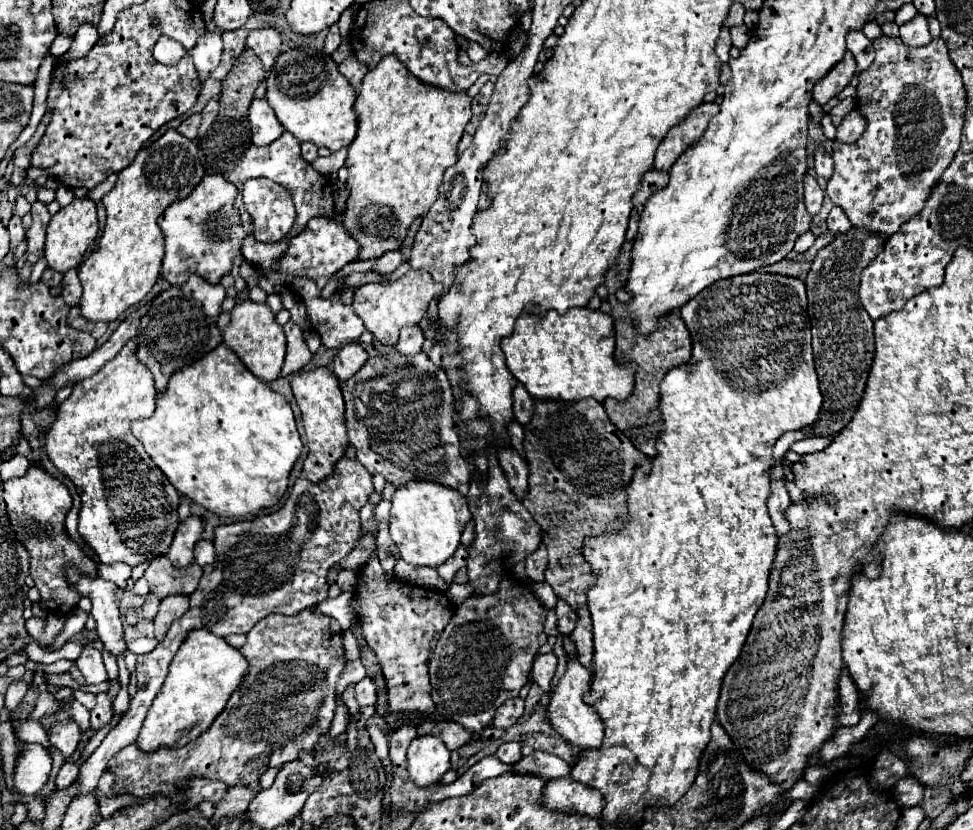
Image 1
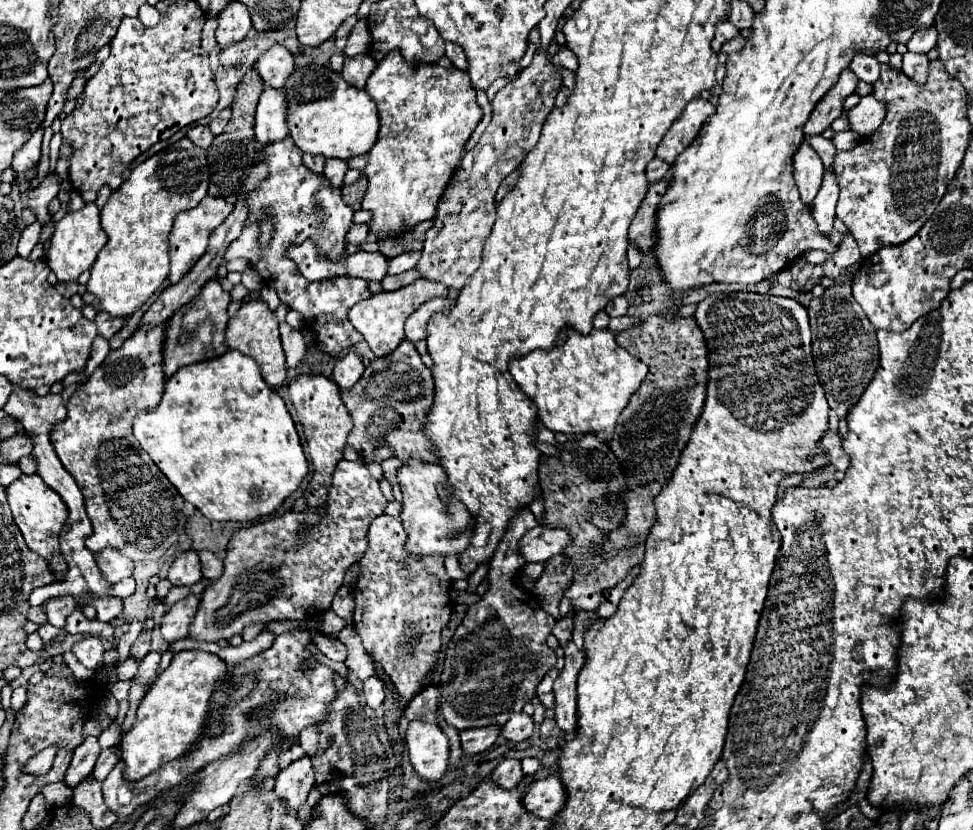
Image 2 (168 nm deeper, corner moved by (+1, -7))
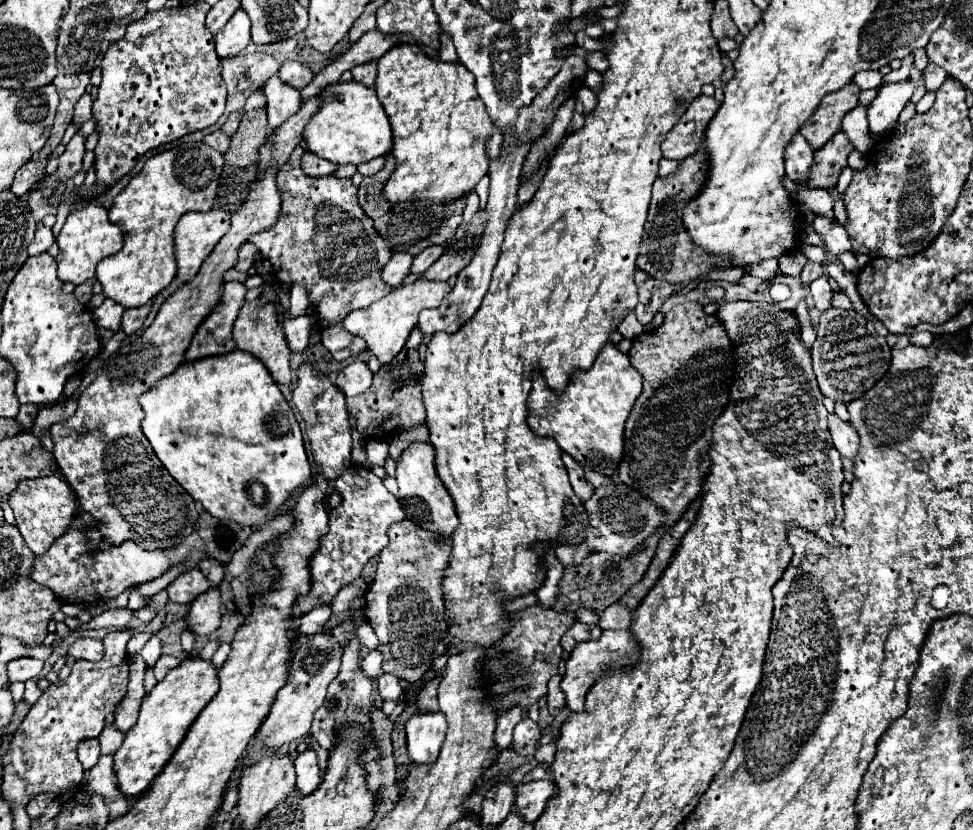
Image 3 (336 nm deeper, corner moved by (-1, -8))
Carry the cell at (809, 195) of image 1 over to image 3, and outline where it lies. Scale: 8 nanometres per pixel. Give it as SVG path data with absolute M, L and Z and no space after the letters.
M795 134L793 140L785 148L785 172L793 182L805 180L807 172L813 164L815 152L807 144L807 140L801 134Z

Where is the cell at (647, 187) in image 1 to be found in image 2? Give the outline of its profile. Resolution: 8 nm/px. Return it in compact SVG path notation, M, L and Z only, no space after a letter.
M653 159L649 165L647 165L647 181L653 183L655 179L663 179L663 175L669 171L669 165L659 161L659 159Z

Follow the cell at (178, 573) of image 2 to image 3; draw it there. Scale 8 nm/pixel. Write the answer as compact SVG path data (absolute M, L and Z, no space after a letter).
M193 568L185 574L181 574L179 578L175 578L169 586L169 600L175 604L191 604L191 600L195 600L195 596L203 594L209 590L209 580L201 574L199 568Z

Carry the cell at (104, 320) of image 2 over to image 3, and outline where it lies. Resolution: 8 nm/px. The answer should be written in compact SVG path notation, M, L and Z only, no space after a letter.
M149 302L149 304L143 304L143 306L137 306L137 308L127 308L127 310L123 312L121 330L123 330L125 334L137 332L137 330L143 326L149 310L151 310L151 302Z

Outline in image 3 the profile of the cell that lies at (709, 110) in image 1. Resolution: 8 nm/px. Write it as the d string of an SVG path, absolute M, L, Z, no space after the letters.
M697 96L681 120L671 128L665 142L661 144L663 158L669 160L685 160L695 154L703 144L703 132L711 122L713 114L719 110L719 102L709 96Z

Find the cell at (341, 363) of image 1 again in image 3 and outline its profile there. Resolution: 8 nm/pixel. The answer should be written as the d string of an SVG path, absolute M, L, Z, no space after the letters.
M355 360L353 364L349 364L339 372L335 384L345 392L345 396L357 396L371 386L371 376L373 374L367 368L367 364L361 360Z

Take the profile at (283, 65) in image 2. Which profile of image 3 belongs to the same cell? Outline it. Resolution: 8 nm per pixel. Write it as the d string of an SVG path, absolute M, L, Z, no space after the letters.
M285 62L281 68L279 68L279 72L277 72L277 76L285 82L285 84L291 84L293 88L305 88L311 80L313 80L313 72L311 72L311 68L309 66L305 66L305 64L301 64L301 62Z

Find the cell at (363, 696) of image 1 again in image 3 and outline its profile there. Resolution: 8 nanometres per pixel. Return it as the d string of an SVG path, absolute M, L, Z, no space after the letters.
M381 674L379 676L379 692L381 692L383 700L399 700L399 696L403 694L399 680L401 678L395 674Z

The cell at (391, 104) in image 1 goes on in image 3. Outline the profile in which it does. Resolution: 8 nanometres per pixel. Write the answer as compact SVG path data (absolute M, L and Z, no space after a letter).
M397 44L379 58L375 90L387 116L391 116L389 120L393 128L391 154L397 160L397 168L393 176L387 180L383 196L391 204L419 198L449 202L455 200L455 196L459 198L469 190L473 190L475 184L489 170L487 140L493 134L493 120L487 116L487 110L483 108L479 94L475 92L475 76L471 76L471 72L461 62L433 60L415 44Z

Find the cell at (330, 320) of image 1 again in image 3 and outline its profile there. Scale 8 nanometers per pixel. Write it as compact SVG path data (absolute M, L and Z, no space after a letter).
M297 146L295 152L289 156L287 164L281 166L277 182L279 182L283 206L277 224L267 232L251 236L249 242L253 242L261 250L261 254L271 260L273 270L281 280L281 284L285 286L305 284L309 288L313 310L317 312L319 318L323 346L333 354L337 362L343 362L349 356L357 356L367 348L359 336L353 336L343 328L343 320L351 310L369 308L375 300L381 300L393 290L389 284L381 280L381 268L391 258L393 250L385 244L385 240L375 230L373 220L359 206L357 186L353 186L351 182L343 182L335 176L327 176L327 178L305 176L301 170L301 156L303 156L303 146Z

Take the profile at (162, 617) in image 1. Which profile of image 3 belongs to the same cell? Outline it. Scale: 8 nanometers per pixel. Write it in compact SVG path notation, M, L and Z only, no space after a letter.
M209 588L205 594L197 596L189 606L187 624L195 634L211 634L221 626L223 602L217 588Z

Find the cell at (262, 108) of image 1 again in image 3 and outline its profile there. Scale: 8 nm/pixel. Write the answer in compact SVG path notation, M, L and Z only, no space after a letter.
M271 76L267 80L263 92L267 96L267 116L271 128L281 126L289 116L293 116L301 108L299 90L291 88L289 84L281 84L277 76Z

